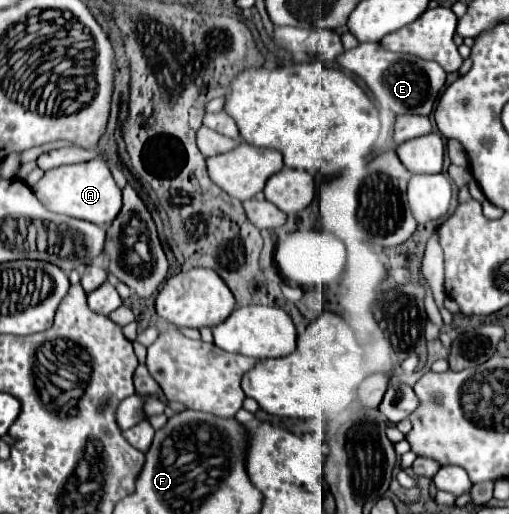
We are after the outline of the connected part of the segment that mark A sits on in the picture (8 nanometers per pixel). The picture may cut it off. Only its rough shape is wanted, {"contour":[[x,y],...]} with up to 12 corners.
{"contour":[[106,160],[58,166],[32,188],[56,214],[110,224],[122,190]]}

